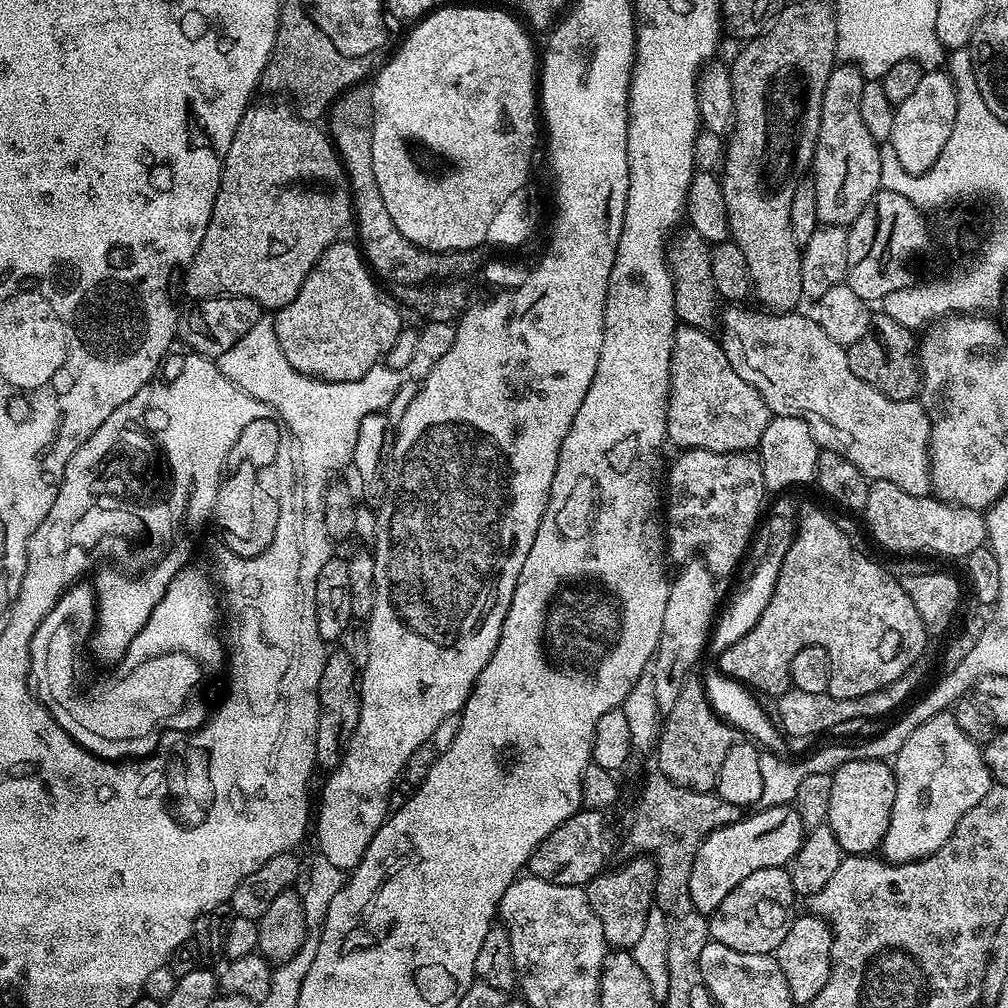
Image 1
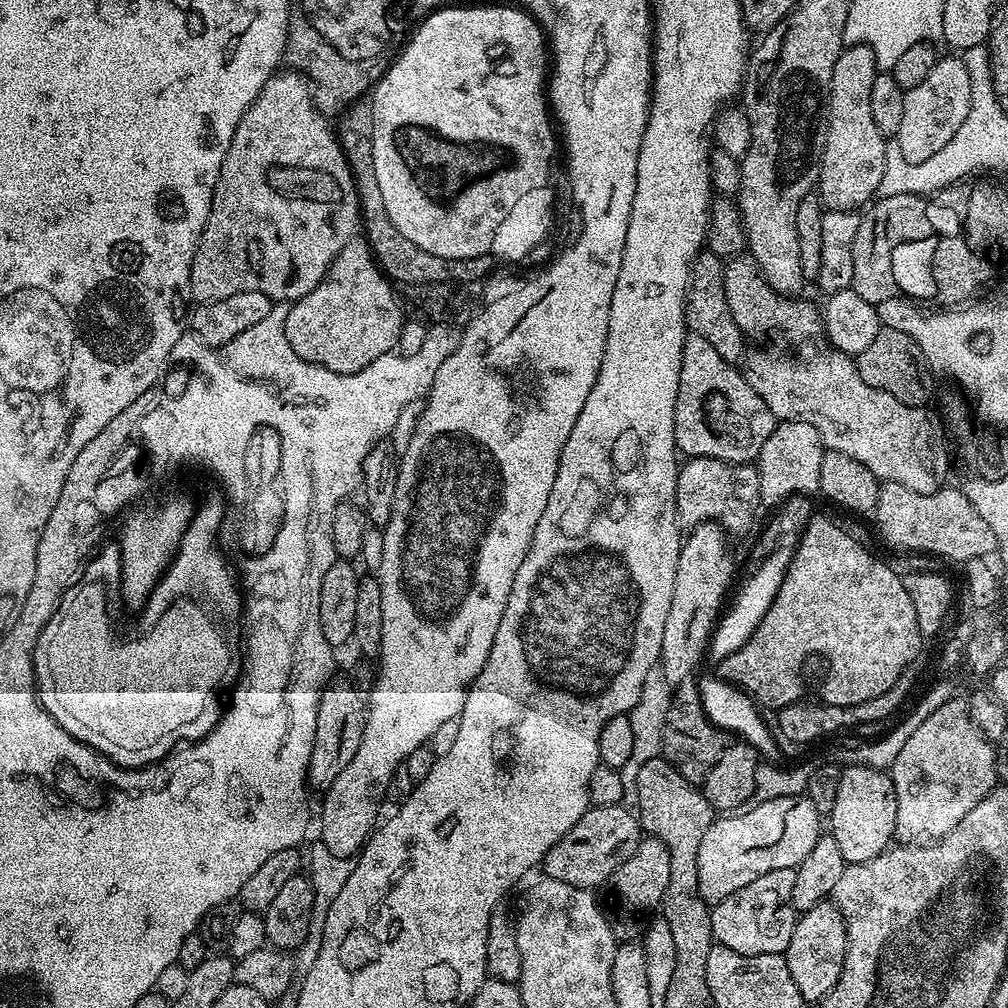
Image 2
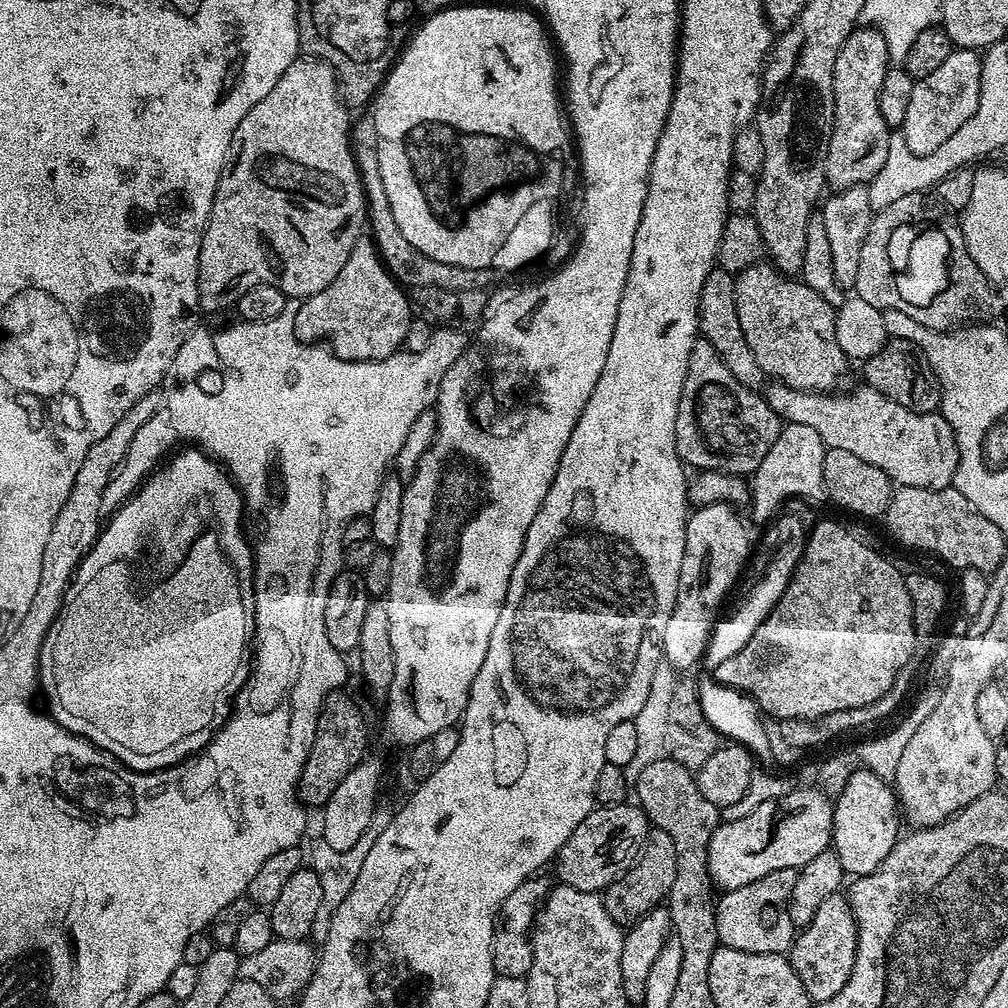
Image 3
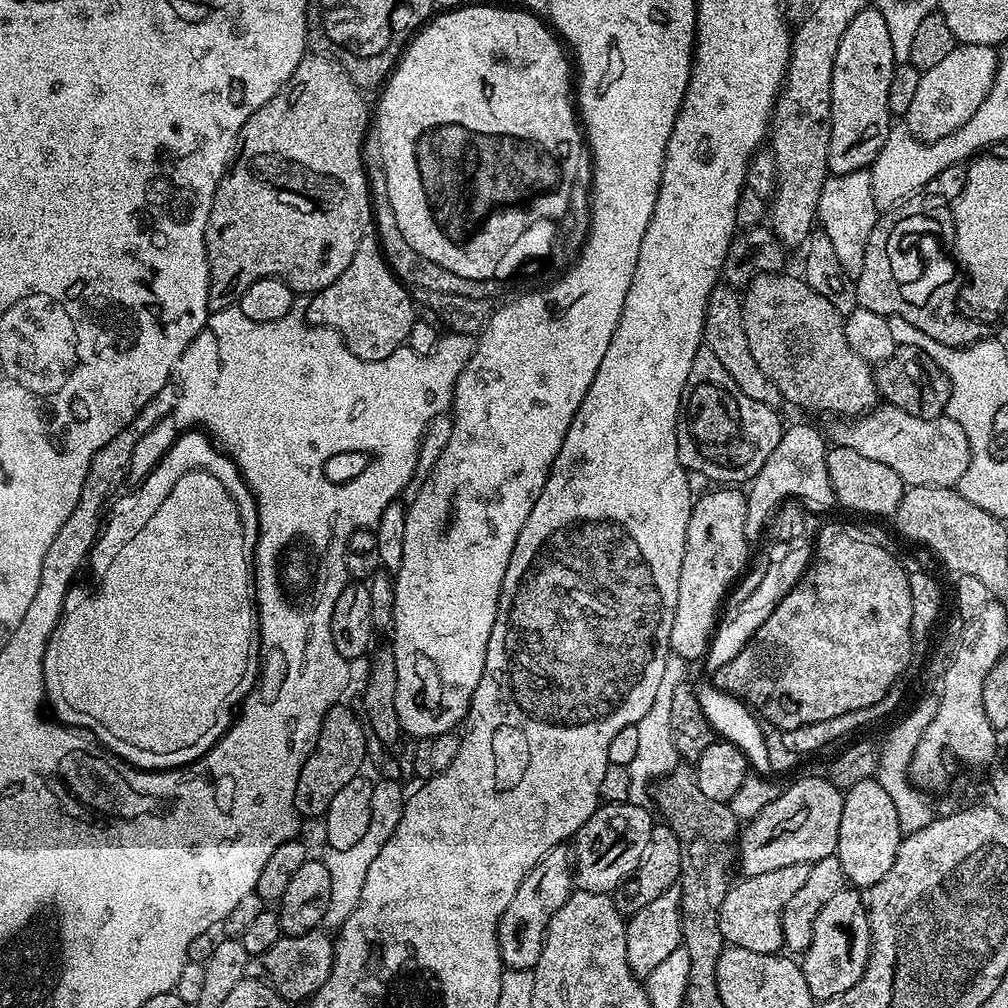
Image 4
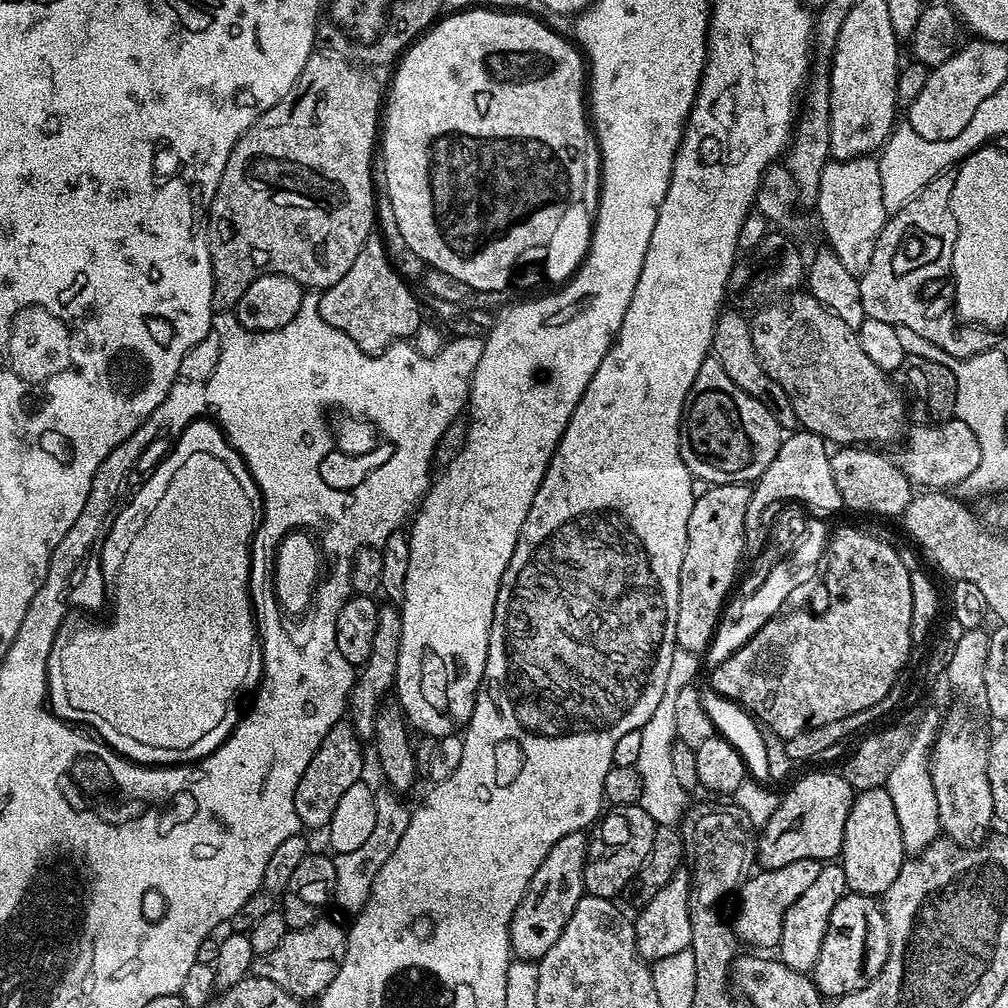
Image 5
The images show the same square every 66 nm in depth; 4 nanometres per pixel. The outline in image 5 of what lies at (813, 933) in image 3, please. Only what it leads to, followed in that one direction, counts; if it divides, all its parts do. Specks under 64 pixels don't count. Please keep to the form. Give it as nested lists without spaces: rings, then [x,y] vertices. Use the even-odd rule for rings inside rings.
[[[848,892],[830,914],[826,938],[822,938],[822,950],[818,950],[818,962],[810,975],[821,997],[839,998],[865,988],[886,966],[889,954],[888,919],[881,905],[873,897]]]

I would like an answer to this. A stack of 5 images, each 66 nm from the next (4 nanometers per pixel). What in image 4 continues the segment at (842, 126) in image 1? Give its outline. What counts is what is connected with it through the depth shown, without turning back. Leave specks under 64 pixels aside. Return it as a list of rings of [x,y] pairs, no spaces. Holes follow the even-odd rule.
[[[879,7],[862,9],[854,22],[846,26],[846,34],[842,34],[838,42],[838,54],[834,54],[832,125],[828,151],[828,170],[831,175],[865,171],[874,163],[876,155],[888,140],[890,78],[894,78],[897,63],[894,46],[890,42],[890,30]]]

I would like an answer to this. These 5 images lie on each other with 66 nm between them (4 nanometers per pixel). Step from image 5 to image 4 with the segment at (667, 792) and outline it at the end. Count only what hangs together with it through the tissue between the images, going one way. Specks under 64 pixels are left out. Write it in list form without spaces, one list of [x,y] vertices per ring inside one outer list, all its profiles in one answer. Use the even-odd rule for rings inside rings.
[[[675,654],[669,655],[658,685],[658,694],[654,694],[654,702],[650,705],[650,710],[646,710],[646,714],[642,714],[642,718],[635,724],[638,730],[638,751],[634,754],[634,759],[626,765],[630,774],[628,799],[633,804],[647,805],[649,803],[648,787],[655,780],[656,783],[663,781],[664,777],[671,774],[676,765],[681,763],[682,758],[677,754],[674,738],[670,734],[670,709],[674,702],[674,690],[678,690],[678,686],[685,683],[684,668],[686,668],[686,661],[682,657]]]

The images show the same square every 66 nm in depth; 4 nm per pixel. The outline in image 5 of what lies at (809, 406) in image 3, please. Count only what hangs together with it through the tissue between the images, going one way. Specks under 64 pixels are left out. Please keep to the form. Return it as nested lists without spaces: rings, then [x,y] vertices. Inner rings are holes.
[[[953,418],[944,424],[921,422],[917,428],[911,428],[907,429],[904,449],[895,453],[894,459],[913,485],[924,490],[952,490],[955,484],[956,487],[963,485],[964,480],[978,470],[982,449],[978,447],[978,438],[974,438],[974,430],[970,430],[966,422]]]

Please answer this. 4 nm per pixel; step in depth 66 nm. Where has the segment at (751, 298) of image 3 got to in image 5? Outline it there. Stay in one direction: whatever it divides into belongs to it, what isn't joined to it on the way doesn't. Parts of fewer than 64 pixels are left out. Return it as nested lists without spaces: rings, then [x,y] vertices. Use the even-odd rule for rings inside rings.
[[[796,290],[791,293],[790,299],[792,301],[789,304],[761,307],[761,312],[751,317],[750,327],[754,338],[754,354],[758,354],[762,370],[766,370],[766,374],[770,374],[770,378],[774,378],[774,382],[786,390],[786,398],[790,398],[790,406],[794,406],[797,425],[805,432],[818,434],[832,446],[884,446],[880,444],[888,444],[896,439],[899,441],[906,428],[906,400],[901,389],[890,379],[889,373],[870,362],[854,329],[846,326],[838,314],[826,310],[818,298],[806,290]]]

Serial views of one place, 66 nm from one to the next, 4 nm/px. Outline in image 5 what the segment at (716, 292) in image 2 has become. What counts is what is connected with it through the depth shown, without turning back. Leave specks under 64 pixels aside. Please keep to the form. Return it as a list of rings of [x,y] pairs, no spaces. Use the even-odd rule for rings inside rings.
[[[721,311],[718,322],[714,326],[711,355],[715,356],[718,362],[722,362],[722,370],[726,370],[734,386],[741,388],[750,398],[762,401],[766,410],[774,414],[781,429],[795,429],[797,422],[794,406],[790,406],[790,398],[786,398],[786,390],[782,390],[782,386],[778,386],[778,382],[774,382],[774,378],[770,378],[766,370],[762,370],[762,362],[758,362],[758,354],[754,354],[754,338],[749,317],[747,315],[744,317],[740,312],[728,311]]]

